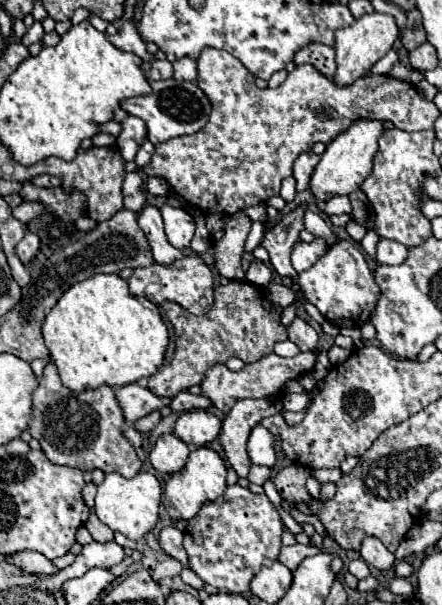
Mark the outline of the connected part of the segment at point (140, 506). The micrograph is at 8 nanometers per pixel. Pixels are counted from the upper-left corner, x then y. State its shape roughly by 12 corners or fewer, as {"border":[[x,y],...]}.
{"border":[[149,472],[105,474],[95,514],[141,540],[157,522],[161,484]]}

